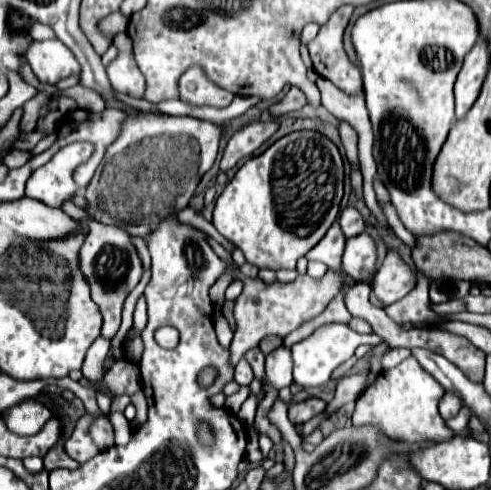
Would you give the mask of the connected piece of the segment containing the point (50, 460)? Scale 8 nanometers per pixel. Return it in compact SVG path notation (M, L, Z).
M61 434L58 443L48 451L48 455L44 457L44 469L46 471L54 471L54 469L60 469L60 467L66 467L66 469L76 469L78 463L68 457L64 450L65 437Z

